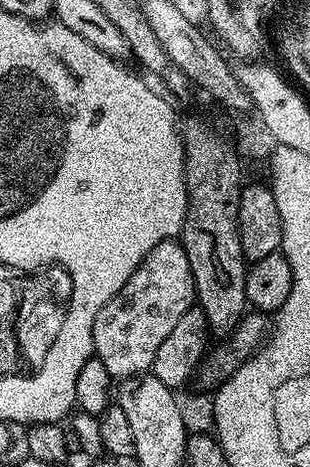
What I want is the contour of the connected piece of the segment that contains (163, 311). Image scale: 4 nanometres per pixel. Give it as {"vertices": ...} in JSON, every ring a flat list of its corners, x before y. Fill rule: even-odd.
{"vertices":[[166,239,145,256,141,265,137,265,133,277,129,277,121,290,97,313,93,321,94,358,99,359,105,369,109,369,112,380,115,381,148,374,153,365,153,357,157,357,157,349,165,341,165,336,177,326,177,320,189,308,196,306,196,303,193,269,189,269,189,257,182,242]]}

